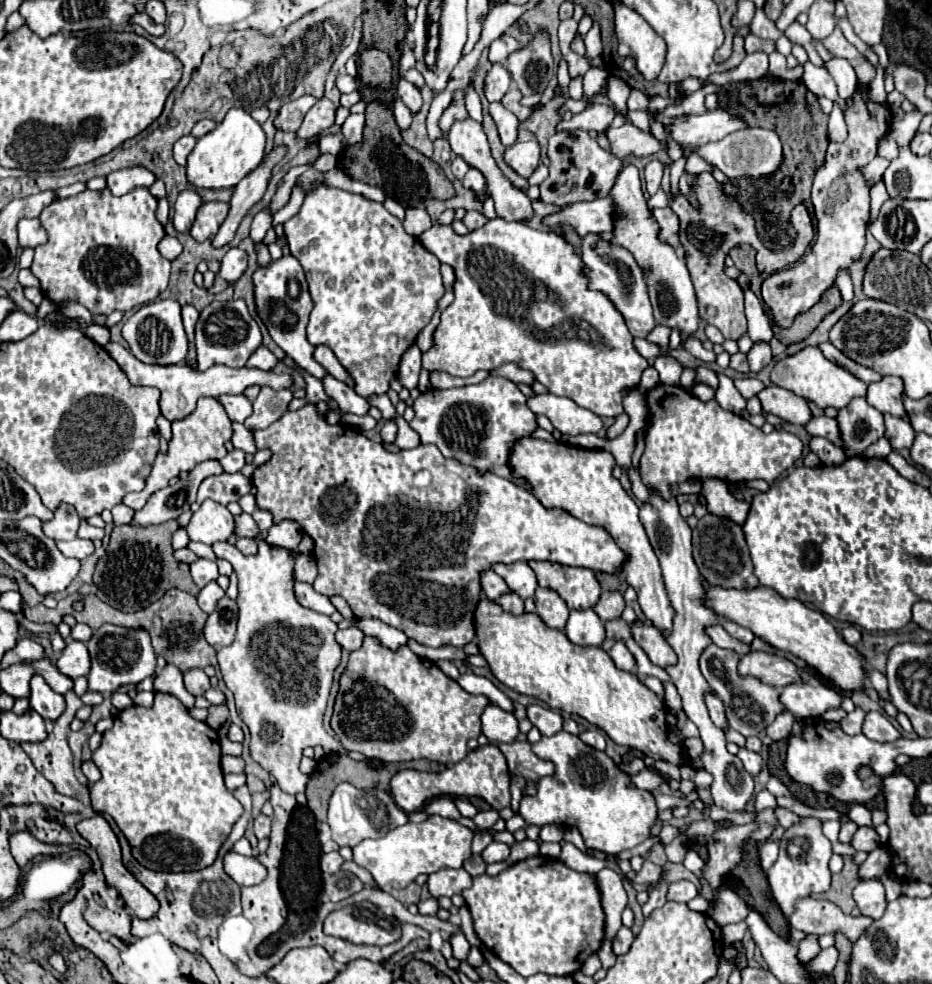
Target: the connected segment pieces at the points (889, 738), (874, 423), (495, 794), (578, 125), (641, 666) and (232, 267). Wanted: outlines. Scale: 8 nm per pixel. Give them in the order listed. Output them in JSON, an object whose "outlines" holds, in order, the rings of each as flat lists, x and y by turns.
{"outlines":[[[868,712,864,726,862,726,864,736,868,736,874,742,894,742,898,740,902,734,898,728,892,726,892,722,882,714,882,712]],[[854,398,838,412,846,456,860,456,872,442,884,436,884,416,866,398]],[[478,746,476,750,468,752,464,760,454,764,444,772,418,772,418,770,400,770,390,780,390,794,394,802,404,812,422,810,422,806,436,798,436,796,462,796,462,798,484,798,494,810,502,810,510,806,510,772,506,766,504,754,494,746]],[[588,104,580,114,576,114,572,120,564,122,560,120,560,124,556,126,558,132,562,130,594,130,594,132,600,132,600,130,606,130,610,126,610,122,614,120,616,116,616,110,610,108,610,106,598,106,598,104]],[[634,638,626,640,626,646,628,646,628,650,632,652,632,656,636,658,636,674,640,676,640,680,644,680,646,676,656,676,656,678,660,678,662,682,668,682,668,680,670,680,670,676,668,676,664,670,660,670,658,666,652,666,652,662,650,662,648,656,644,654,644,650,636,644]],[[230,248,220,262,220,276,226,282,236,282,248,268,248,254,242,248]]]}

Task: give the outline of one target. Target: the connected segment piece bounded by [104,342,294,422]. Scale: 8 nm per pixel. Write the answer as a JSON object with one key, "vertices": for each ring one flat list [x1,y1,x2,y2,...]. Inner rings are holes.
{"vertices":[[108,342,104,346,108,350,108,354,112,354,112,358,116,362,120,362,120,368,128,374,128,378,132,378,132,384,138,386,154,386,162,392,160,398,160,410,162,416,170,422,182,420,188,414,194,412,196,408,196,400,200,396,222,396,222,394,242,394,248,386,270,386,274,390,284,390,284,388,292,388,292,376,290,374,276,374,276,372,264,372,264,370,256,370,256,368,230,368,230,366,212,366,204,372,196,372,184,364,176,364,176,366,148,366,144,362,140,362,138,358,134,358,124,346,116,344,116,342]]}

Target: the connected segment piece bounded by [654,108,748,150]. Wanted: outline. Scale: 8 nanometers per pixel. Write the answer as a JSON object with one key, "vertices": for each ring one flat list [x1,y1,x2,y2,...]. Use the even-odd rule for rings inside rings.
{"vertices":[[724,108,706,112,702,116,666,118,660,114,654,118,660,120,662,124,668,124,672,130,672,138,676,138,676,142,684,142,684,146,688,146,688,150,692,150,692,146,700,146,700,142,720,140,734,130,748,128,744,118,734,116]]}

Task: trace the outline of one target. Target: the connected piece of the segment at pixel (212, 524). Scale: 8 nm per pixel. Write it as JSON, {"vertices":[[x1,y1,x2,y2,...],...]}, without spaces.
{"vertices":[[206,500,198,512,194,512,188,524,188,536,194,542,212,546,214,542,226,542,234,534,234,516,226,506]]}

